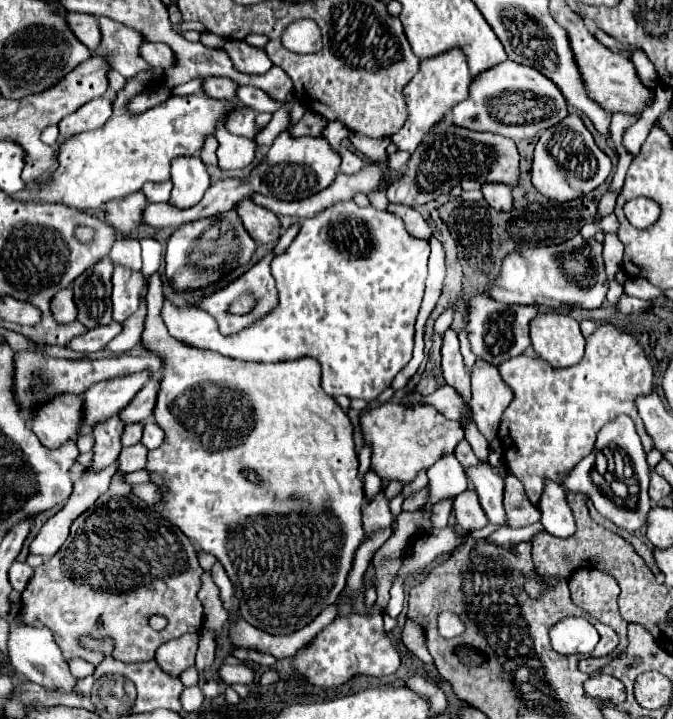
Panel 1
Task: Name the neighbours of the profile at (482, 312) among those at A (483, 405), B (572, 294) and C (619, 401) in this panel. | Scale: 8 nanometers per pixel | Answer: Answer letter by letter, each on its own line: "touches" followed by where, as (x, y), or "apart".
A: touches (488, 362)
B: touches (514, 304)
C: touches (509, 358)

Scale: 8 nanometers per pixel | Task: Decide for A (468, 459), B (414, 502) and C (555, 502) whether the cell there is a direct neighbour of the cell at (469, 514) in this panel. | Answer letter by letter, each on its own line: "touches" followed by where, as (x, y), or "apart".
A: apart
B: apart
C: apart

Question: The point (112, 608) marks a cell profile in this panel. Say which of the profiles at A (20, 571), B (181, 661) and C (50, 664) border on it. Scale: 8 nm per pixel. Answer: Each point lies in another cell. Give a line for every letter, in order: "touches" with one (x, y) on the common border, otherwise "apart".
A: touches (28, 582)
B: touches (172, 639)
C: touches (40, 626)

